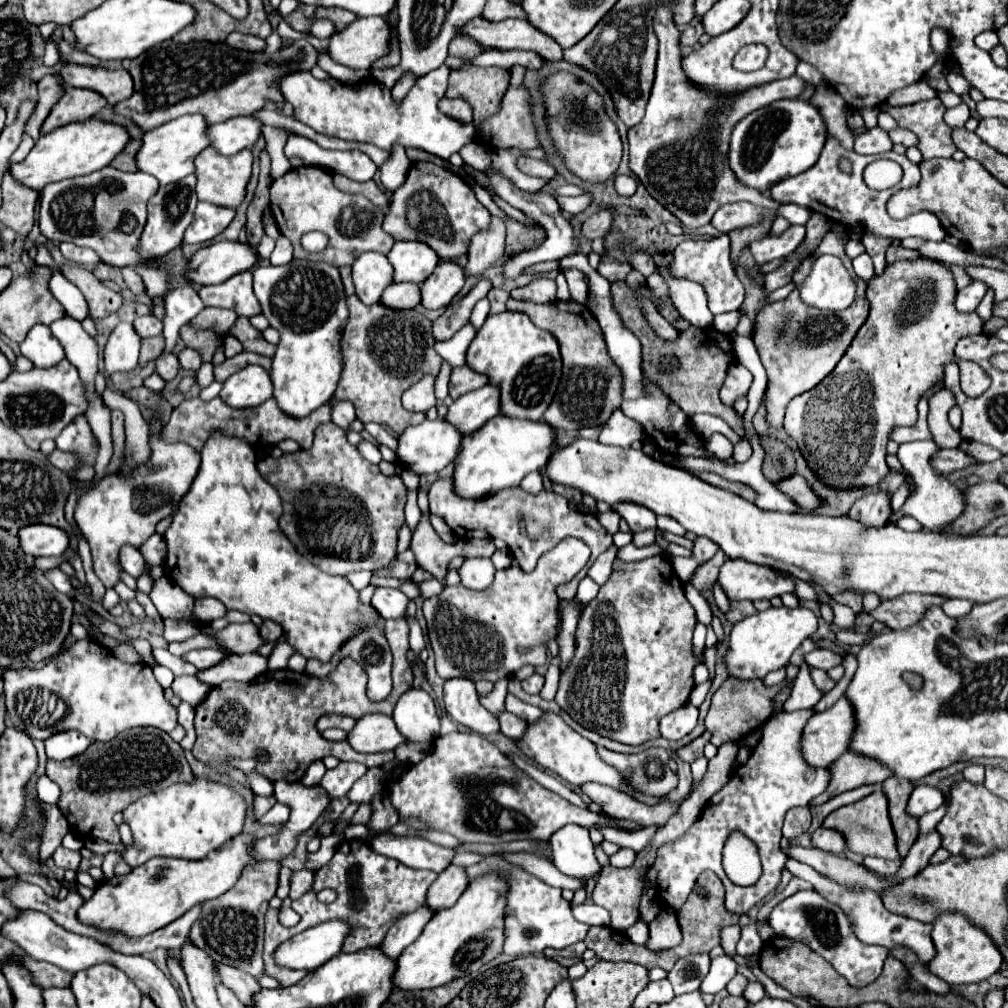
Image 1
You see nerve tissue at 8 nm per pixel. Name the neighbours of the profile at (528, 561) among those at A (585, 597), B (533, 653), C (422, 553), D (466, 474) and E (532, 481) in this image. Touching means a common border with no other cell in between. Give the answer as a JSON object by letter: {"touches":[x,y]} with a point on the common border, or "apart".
{"A":{"touches":[578,584]},"B":{"touches":[551,549]},"C":{"touches":[475,538]},"D":{"touches":[481,497]},"E":{"touches":[530,493]}}

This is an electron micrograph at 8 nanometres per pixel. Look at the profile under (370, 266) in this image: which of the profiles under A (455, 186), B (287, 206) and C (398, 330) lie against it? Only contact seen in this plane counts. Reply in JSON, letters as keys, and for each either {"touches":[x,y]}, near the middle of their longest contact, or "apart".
{"A":"apart","B":{"touches":[368,251]},"C":{"touches":[364,303]}}

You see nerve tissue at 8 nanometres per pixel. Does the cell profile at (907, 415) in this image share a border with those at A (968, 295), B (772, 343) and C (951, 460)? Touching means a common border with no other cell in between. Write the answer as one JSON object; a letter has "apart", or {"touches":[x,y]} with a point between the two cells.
{"A":{"touches":[957,309]},"B":{"touches":[838,360]},"C":"apart"}

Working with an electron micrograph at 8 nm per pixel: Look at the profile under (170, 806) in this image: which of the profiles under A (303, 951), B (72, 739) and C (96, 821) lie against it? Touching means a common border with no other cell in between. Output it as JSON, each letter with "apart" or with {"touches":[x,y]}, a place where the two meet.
{"A":"apart","B":"apart","C":{"touches":[158,790]}}

